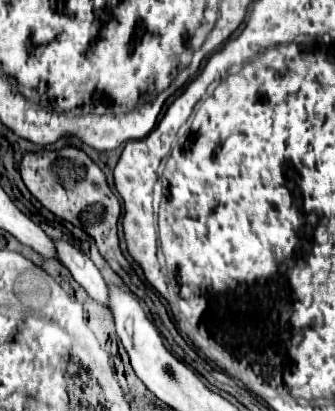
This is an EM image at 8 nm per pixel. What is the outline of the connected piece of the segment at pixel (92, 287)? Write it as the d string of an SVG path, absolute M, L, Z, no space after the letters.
M52 239L58 259L60 263L72 273L72 277L84 287L84 291L98 301L100 305L108 307L108 297L106 297L106 283L98 271L98 267L92 263L92 259L80 251L78 247L74 247L70 241L66 239Z

